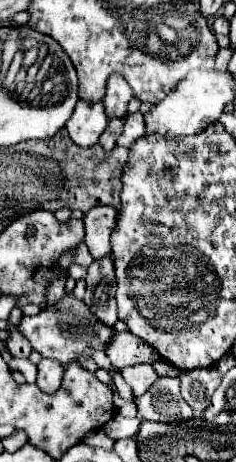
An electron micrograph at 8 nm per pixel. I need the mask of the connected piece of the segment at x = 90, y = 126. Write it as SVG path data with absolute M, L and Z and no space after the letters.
M79 100L75 104L75 110L71 114L71 118L67 120L65 128L69 132L69 138L77 144L77 146L93 146L97 144L101 132L105 130L107 126L107 116L105 116L105 110L103 110L103 104L97 102L97 104L89 104L89 102L83 102Z

